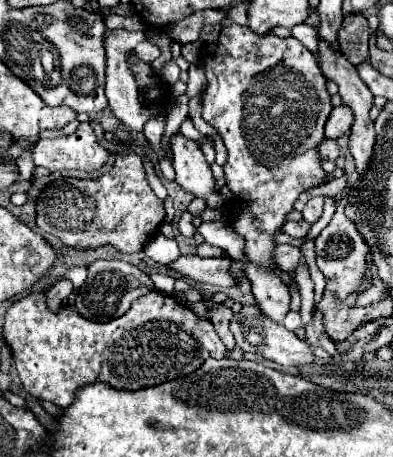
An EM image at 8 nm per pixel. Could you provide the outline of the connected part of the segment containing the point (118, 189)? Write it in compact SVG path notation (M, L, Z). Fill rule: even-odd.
M118 153L114 169L98 179L58 179L36 201L38 227L58 237L64 245L78 249L112 245L122 253L142 251L156 235L162 219L164 205L148 185L142 159L136 153Z

